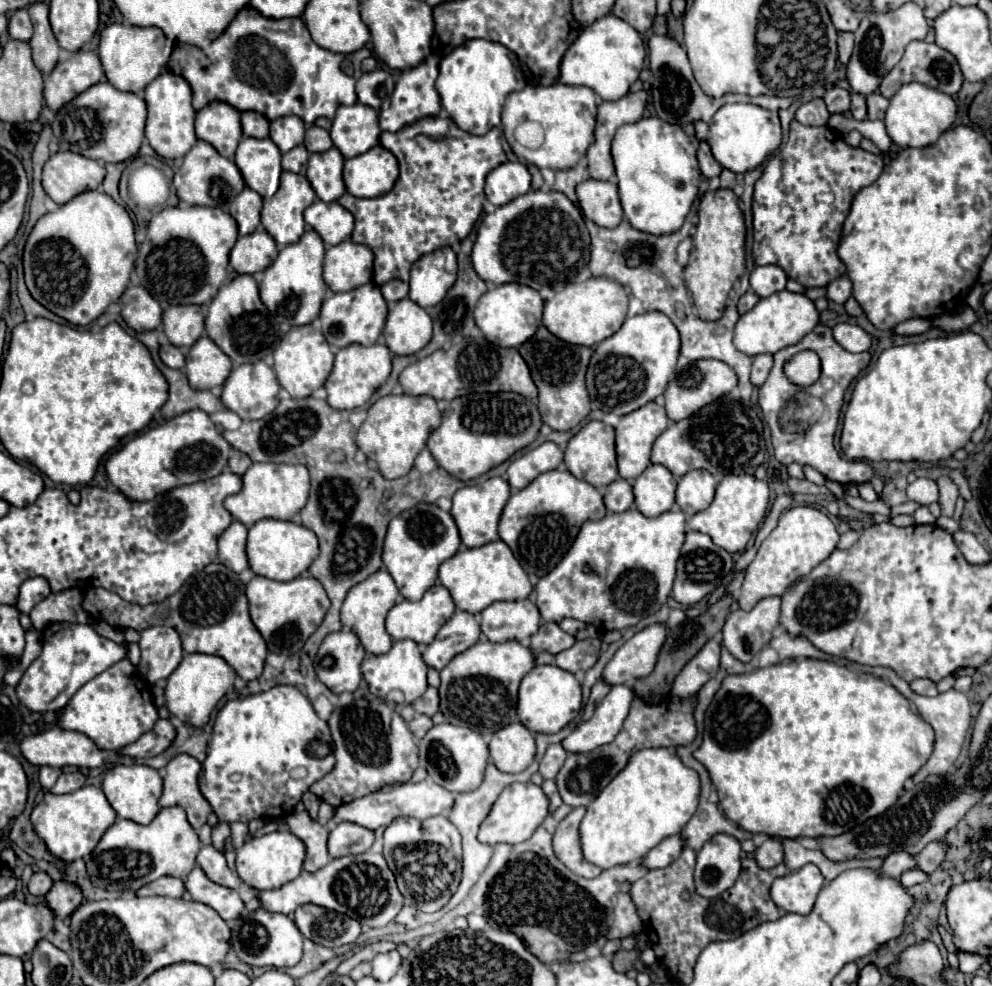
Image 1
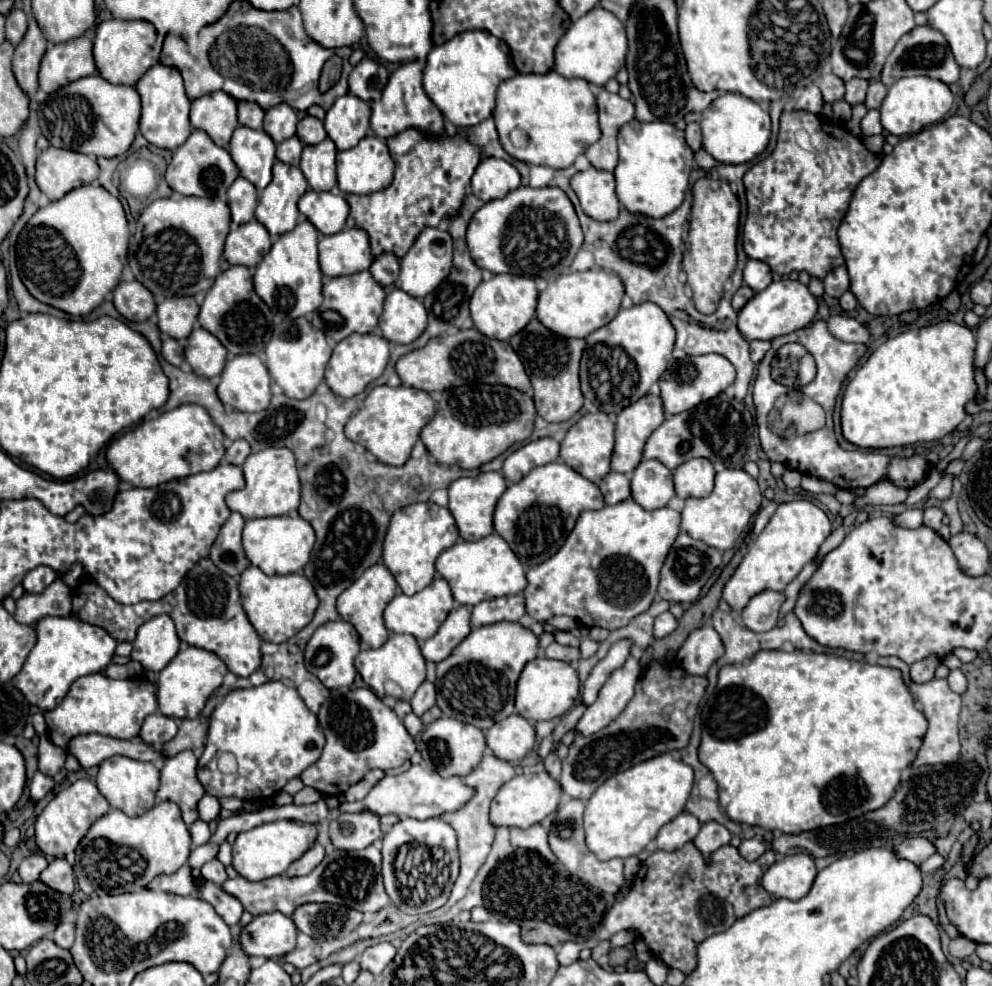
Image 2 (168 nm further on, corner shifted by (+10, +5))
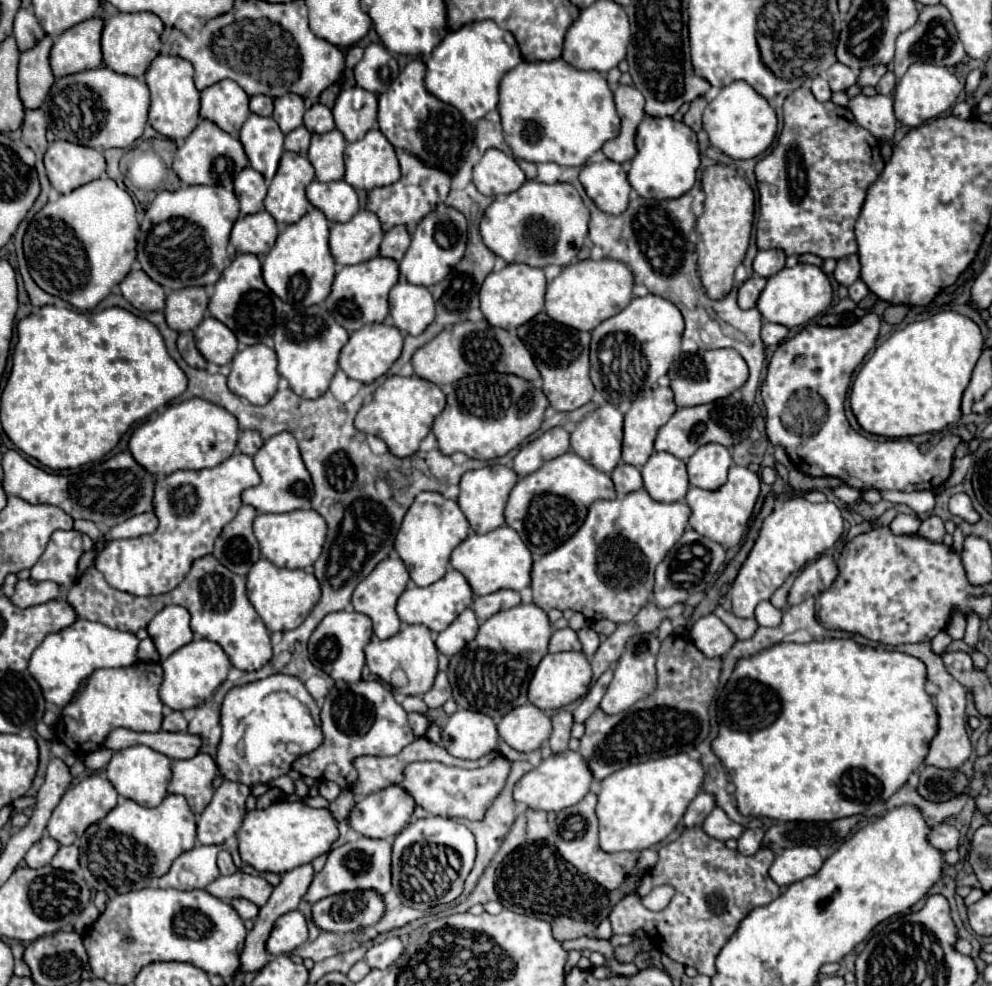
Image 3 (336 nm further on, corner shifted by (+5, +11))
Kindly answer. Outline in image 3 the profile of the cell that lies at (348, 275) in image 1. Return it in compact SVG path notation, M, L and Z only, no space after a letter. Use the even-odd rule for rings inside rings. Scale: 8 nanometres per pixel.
M361 209L347 223L331 225L331 253L339 265L357 265L379 255L383 229L375 213Z

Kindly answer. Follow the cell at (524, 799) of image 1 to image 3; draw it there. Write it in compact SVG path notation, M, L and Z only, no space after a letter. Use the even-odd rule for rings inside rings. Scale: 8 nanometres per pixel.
M563 751L557 755L551 755L549 759L541 761L531 773L523 775L521 781L515 785L513 797L519 803L525 803L529 809L541 809L541 811L563 811L575 803L579 803L595 783L595 777L583 761L583 755L579 751Z

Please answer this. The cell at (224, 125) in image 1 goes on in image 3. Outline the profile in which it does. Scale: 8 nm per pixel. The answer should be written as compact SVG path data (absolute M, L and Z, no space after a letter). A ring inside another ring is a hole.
M231 79L219 81L201 91L201 117L213 121L233 137L239 137L249 115L249 95Z

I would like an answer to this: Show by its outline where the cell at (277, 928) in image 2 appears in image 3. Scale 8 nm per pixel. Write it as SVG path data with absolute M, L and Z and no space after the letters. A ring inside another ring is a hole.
M291 911L279 917L275 923L271 937L267 941L267 951L271 955L283 955L295 951L301 943L305 943L309 937L307 933L307 921L301 911Z

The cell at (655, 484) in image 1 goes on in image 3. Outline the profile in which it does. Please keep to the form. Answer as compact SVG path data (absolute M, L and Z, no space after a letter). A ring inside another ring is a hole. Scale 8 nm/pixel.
M653 453L641 469L647 493L661 503L683 501L689 491L685 461L671 453Z

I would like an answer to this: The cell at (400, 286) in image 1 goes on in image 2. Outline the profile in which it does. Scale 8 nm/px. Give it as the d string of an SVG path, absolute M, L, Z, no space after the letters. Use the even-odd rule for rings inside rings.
M384 253L374 259L374 263L370 265L370 273L374 275L376 283L380 283L382 287L388 287L398 279L398 259L390 253Z

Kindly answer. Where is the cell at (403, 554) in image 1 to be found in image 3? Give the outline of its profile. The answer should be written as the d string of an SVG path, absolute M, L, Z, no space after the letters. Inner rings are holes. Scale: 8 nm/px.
M425 491L425 493L417 495L415 503L411 505L411 509L407 511L407 515L403 519L397 539L395 539L395 551L407 565L411 579L417 585L425 587L425 585L439 581L445 575L451 551L467 535L469 535L469 523L465 519L463 511L459 509L459 505L451 499L445 499L441 493Z

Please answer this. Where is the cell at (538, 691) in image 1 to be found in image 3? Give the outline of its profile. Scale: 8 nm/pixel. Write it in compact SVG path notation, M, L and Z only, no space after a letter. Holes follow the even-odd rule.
M583 651L547 653L529 683L529 701L539 709L561 709L589 691L591 677L593 671Z

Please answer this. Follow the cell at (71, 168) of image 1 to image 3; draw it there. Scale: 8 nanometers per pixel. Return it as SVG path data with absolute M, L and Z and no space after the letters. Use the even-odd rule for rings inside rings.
M57 139L45 153L45 169L51 185L59 193L71 193L101 177L105 171L105 157L97 149Z

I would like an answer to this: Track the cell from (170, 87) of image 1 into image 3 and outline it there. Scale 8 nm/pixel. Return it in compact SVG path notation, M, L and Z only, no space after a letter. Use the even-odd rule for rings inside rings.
M159 55L149 65L145 73L145 83L151 89L149 123L153 125L153 129L173 141L189 137L189 133L199 123L199 91L193 83L193 65L183 57Z

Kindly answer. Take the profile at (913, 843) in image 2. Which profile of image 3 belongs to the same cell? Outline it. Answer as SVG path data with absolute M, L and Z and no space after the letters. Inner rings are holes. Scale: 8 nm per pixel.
M941 823L941 825L933 827L933 831L929 833L929 841L933 847L937 847L941 851L957 849L959 847L959 831L949 823Z

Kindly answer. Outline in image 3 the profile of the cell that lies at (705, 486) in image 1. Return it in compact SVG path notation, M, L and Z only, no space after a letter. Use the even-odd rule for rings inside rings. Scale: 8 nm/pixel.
M707 443L687 461L689 483L701 489L719 489L727 481L727 471L733 465L731 453L719 443Z

